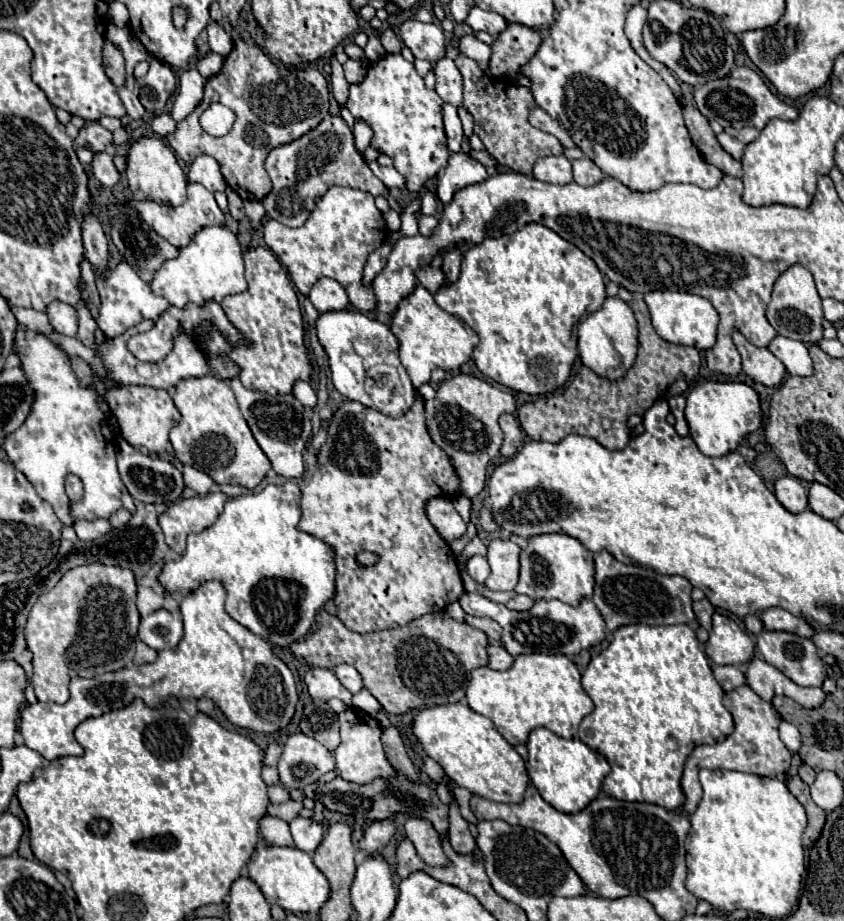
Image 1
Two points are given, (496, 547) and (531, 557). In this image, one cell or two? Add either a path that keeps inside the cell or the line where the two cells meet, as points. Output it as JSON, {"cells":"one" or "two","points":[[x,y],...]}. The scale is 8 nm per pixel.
{"cells":"two","points":[[484,584],[493,591],[514,590],[520,579],[520,554],[522,553],[523,546]]}

